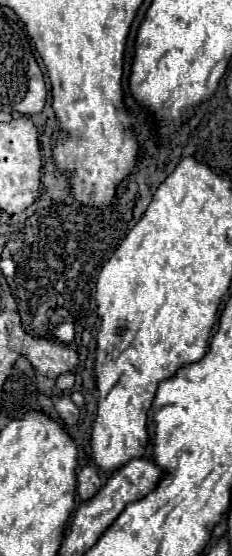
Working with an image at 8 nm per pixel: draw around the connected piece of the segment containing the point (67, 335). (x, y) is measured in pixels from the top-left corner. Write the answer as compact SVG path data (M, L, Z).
M60 324L56 330L54 330L54 336L64 342L64 344L70 344L74 342L74 326L72 324Z

